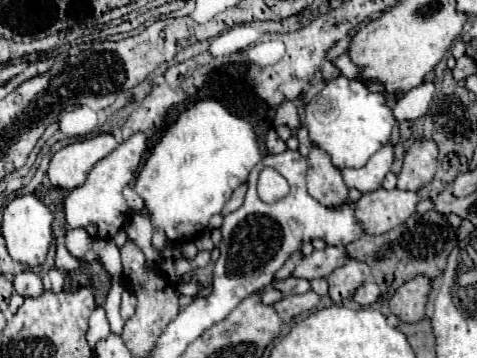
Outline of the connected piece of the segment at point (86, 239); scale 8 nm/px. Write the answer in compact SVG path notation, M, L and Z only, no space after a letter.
M73 228L65 234L65 246L77 258L83 258L91 250L91 242L93 238L85 232L85 228Z

